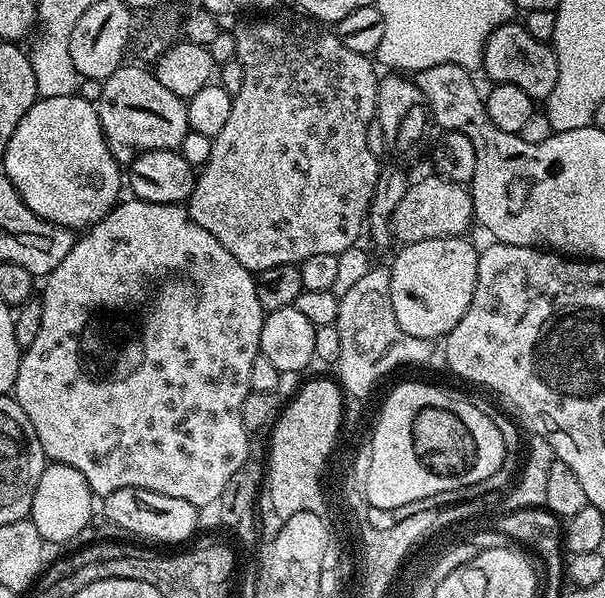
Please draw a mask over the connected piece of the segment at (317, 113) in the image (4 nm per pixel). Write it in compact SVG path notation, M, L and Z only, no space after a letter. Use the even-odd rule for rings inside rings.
M315 20L304 21L244 21L234 29L236 35L236 60L242 63L242 91L232 98L230 115L222 131L212 138L210 159L197 172L196 186L188 196L186 208L194 223L210 231L230 254L253 275L266 271L266 267L296 265L310 259L310 255L344 255L344 252L360 237L360 228L366 225L368 208L378 183L381 162L366 147L366 127L376 119L376 96L378 95L378 72L373 58L367 53L350 51L331 28L321 27Z

